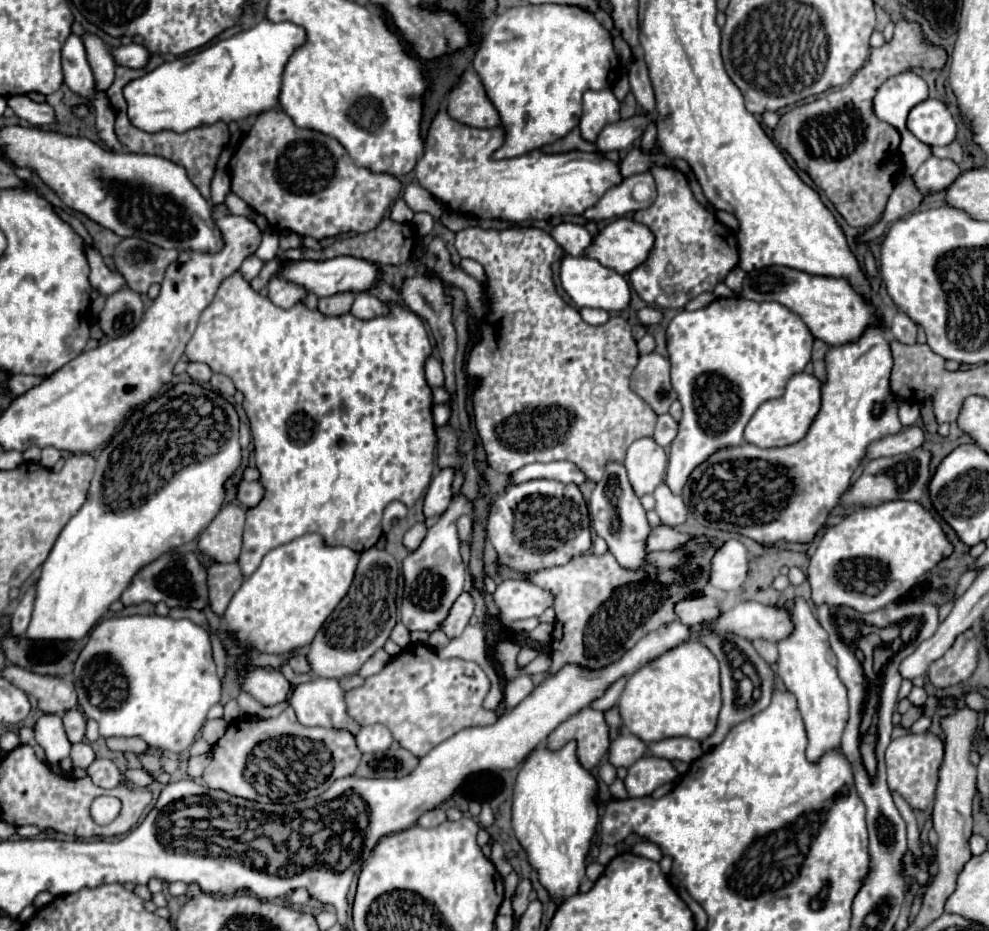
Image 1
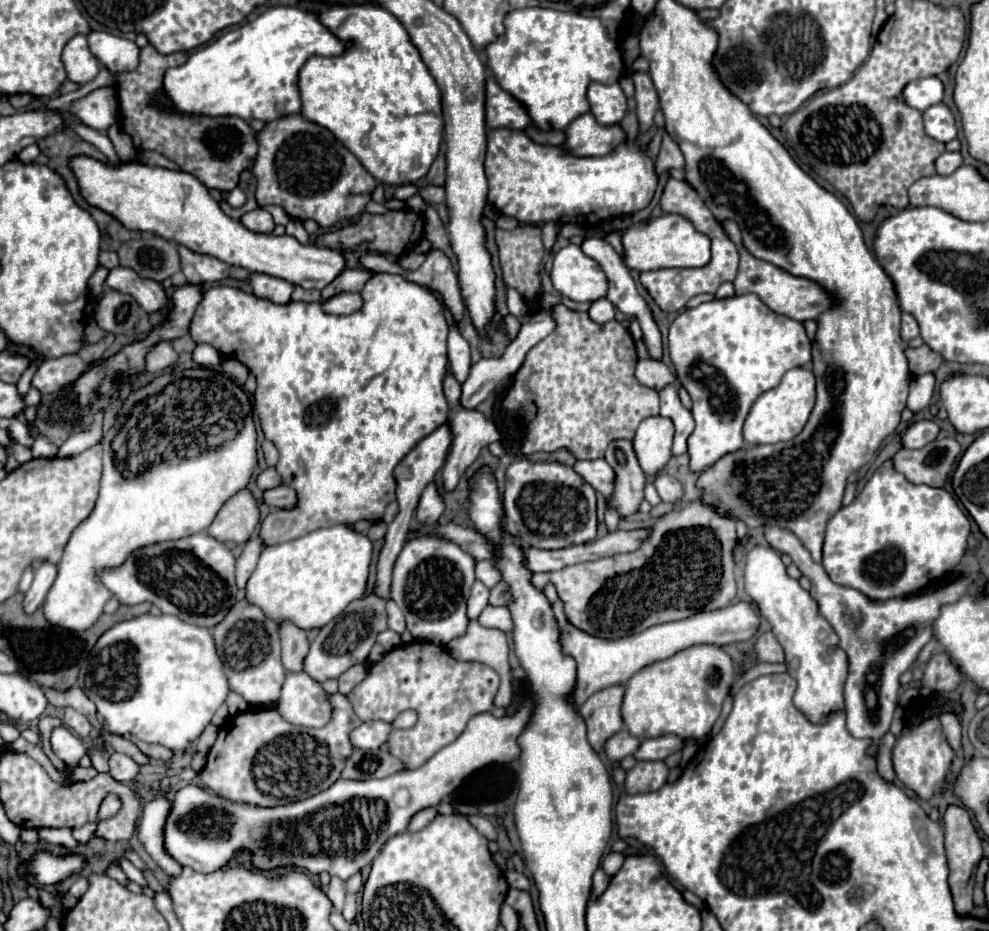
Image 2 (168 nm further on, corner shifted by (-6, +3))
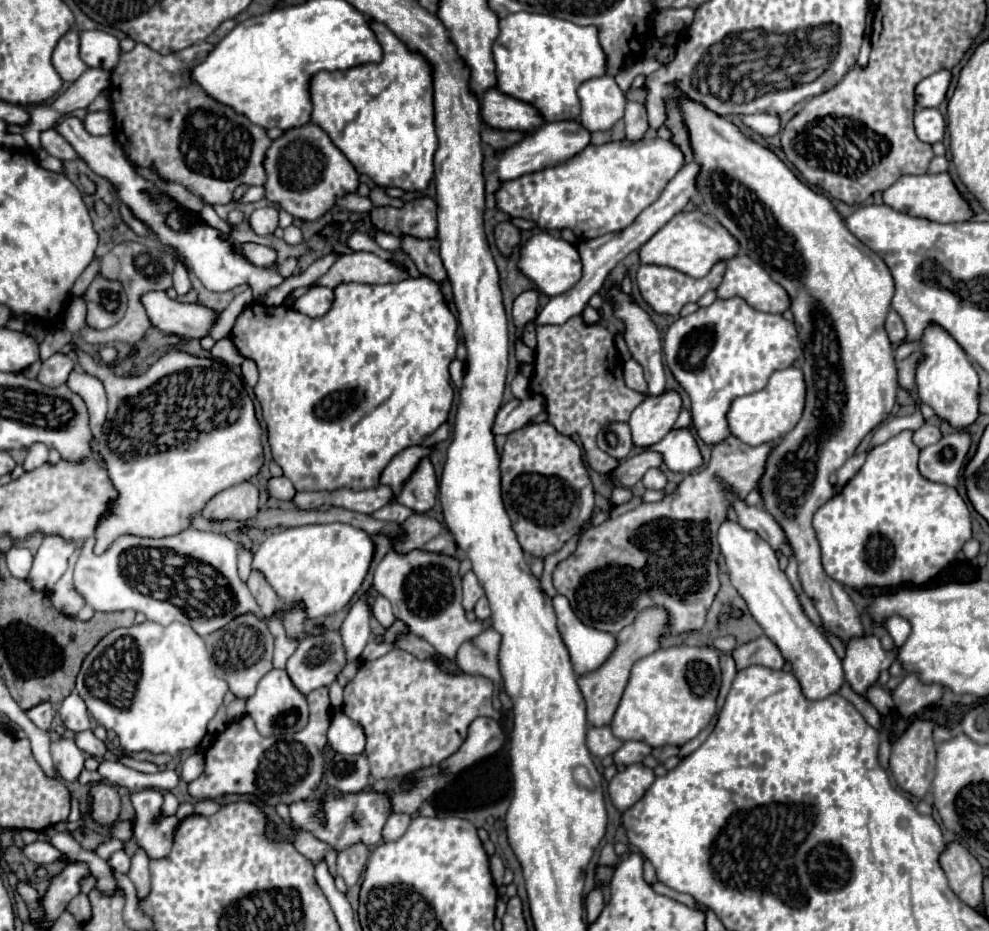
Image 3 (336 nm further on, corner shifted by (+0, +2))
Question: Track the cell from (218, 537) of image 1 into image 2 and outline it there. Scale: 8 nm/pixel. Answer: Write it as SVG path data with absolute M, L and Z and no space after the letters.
M248 489L232 495L218 511L216 519L208 527L208 533L218 541L246 543L260 525L260 509L254 495Z

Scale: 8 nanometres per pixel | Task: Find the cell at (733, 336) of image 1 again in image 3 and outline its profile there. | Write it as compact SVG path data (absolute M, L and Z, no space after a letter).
M736 296L728 300L716 300L714 304L698 308L686 318L678 318L664 336L664 354L674 378L692 400L692 424L698 432L698 438L708 446L716 446L724 444L730 438L726 414L732 402L744 394L762 390L768 384L772 372L792 366L792 362L802 356L802 346L798 342L796 326L792 322L784 320L780 314L758 312Z

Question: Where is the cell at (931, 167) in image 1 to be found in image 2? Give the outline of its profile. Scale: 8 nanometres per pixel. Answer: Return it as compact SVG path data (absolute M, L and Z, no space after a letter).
M946 151L946 153L942 153L942 155L938 157L938 161L936 161L936 173L938 173L938 175L950 175L950 173L954 173L960 165L962 165L962 155L960 155L960 153L950 153L950 151Z

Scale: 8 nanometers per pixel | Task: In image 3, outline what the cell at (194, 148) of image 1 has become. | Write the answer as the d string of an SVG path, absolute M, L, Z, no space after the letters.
M200 42L162 56L146 44L136 44L134 50L122 54L118 68L114 68L108 96L114 114L114 138L124 148L124 154L132 164L154 168L160 176L184 184L190 192L202 196L208 204L228 204L232 202L232 192L236 186L264 184L266 174L262 168L262 156L270 146L270 138L266 136L264 128L252 124L246 116L236 114L230 106L212 100L202 92L202 88L198 88L198 84L190 82L192 68L208 56L210 48L212 44Z

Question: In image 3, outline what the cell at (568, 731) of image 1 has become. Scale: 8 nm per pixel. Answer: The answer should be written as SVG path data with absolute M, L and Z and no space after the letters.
M648 608L646 612L640 612L634 620L634 624L630 624L630 628L624 628L618 634L618 644L616 650L612 652L612 656L592 674L578 678L578 686L580 692L586 700L586 710L588 710L588 724L590 726L608 726L612 722L612 716L616 712L616 706L622 698L622 692L626 688L630 670L634 666L634 662L638 662L640 658L652 654L658 650L658 636L666 630L666 612L662 612L662 608Z

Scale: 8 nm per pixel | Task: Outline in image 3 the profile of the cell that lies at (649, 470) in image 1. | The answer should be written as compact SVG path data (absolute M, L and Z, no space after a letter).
M668 390L658 398L646 396L646 400L632 412L628 422L634 446L648 448L660 442L674 428L680 408L682 400L672 390Z

